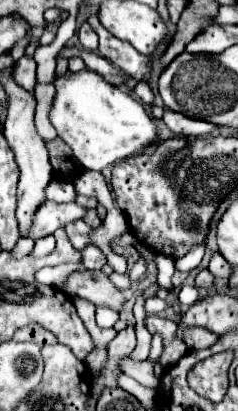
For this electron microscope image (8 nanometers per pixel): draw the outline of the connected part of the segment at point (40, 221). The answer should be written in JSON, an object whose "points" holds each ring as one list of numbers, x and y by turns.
{"points":[[45,200,37,212,33,214,33,224,27,230,27,236,37,240,43,236,53,234,57,228,63,228,65,224,83,218,85,208,79,206,77,202,67,202,67,204,57,204,51,200]]}

